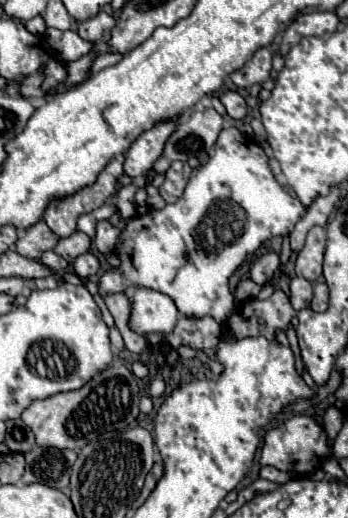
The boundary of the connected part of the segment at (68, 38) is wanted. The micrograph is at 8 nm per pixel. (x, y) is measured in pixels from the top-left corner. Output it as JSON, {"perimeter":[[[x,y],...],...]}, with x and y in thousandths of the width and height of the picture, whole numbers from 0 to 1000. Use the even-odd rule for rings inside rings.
{"perimeter":[[[135,54],[129,73],[135,73],[141,89],[152,93],[152,100],[181,120],[216,120],[216,116],[227,116],[233,108],[244,108],[244,104],[256,104],[267,97],[267,85],[250,81],[250,77],[239,77],[210,58],[175,62],[175,58],[158,58],[158,54]]]}

